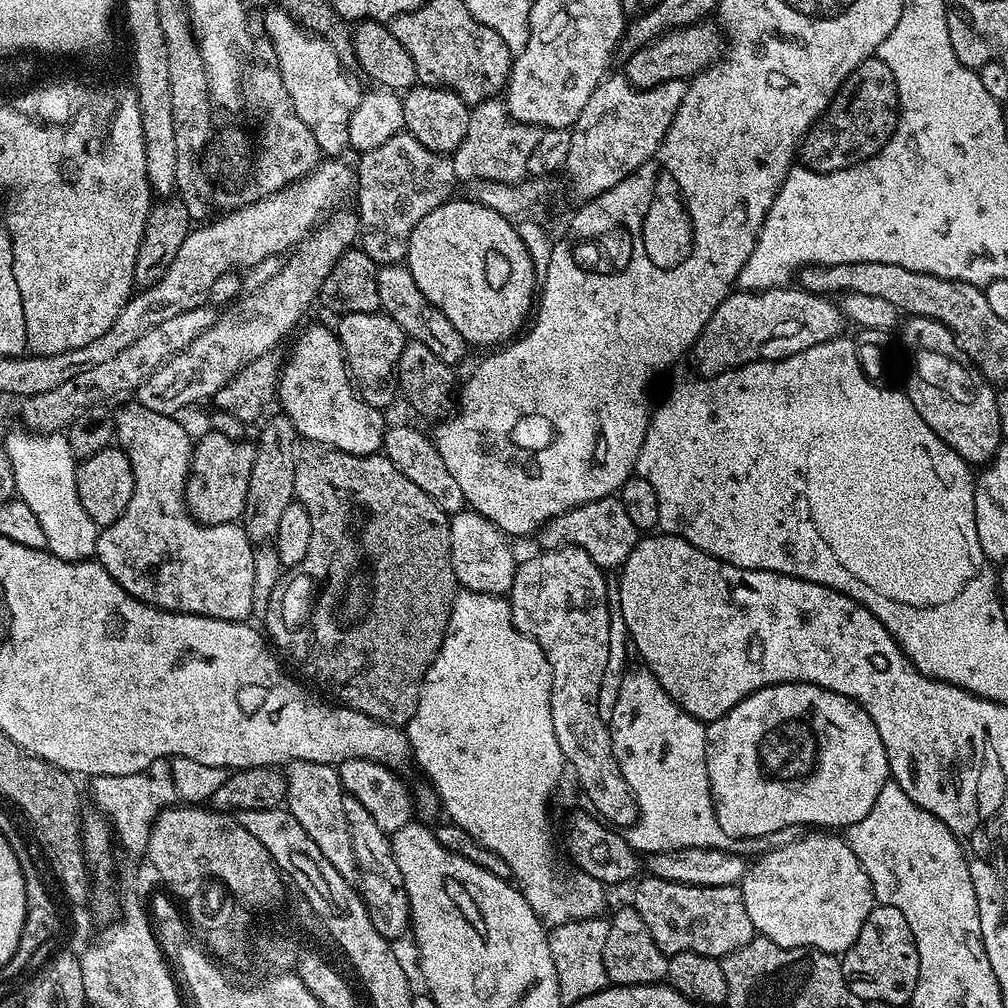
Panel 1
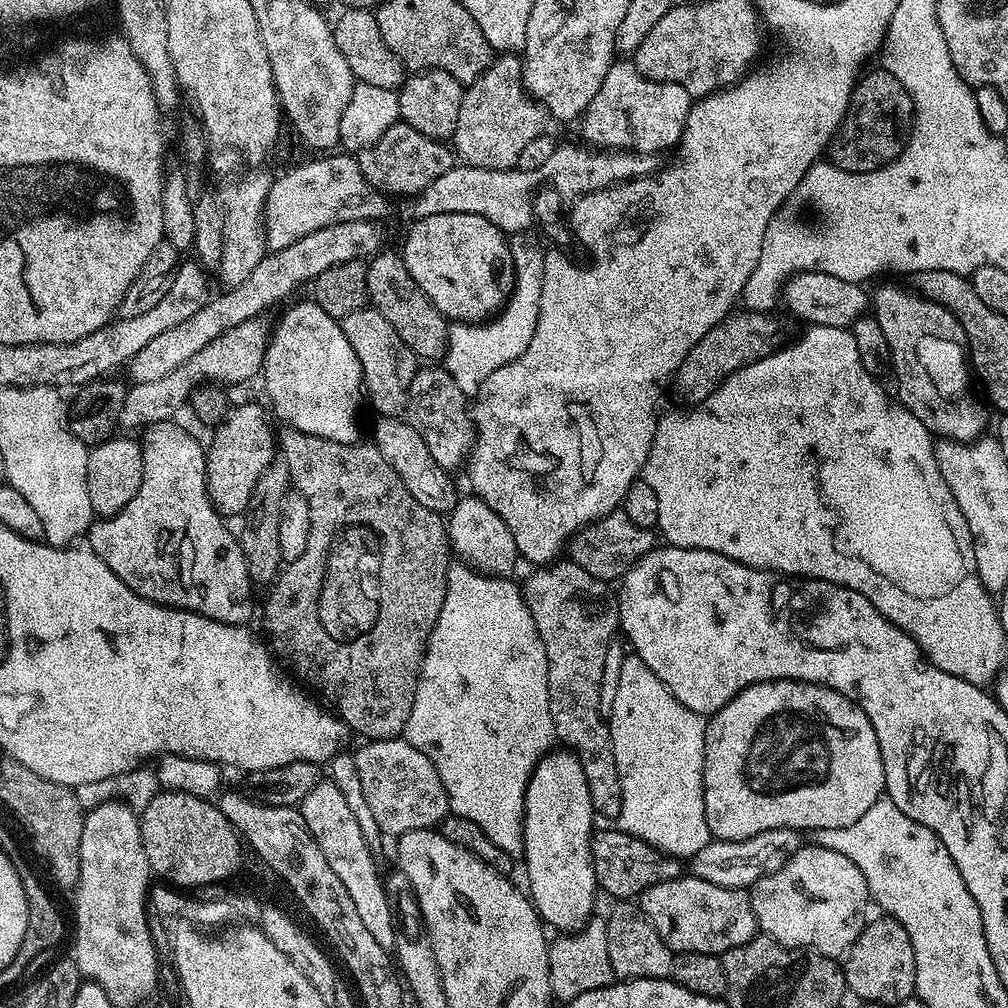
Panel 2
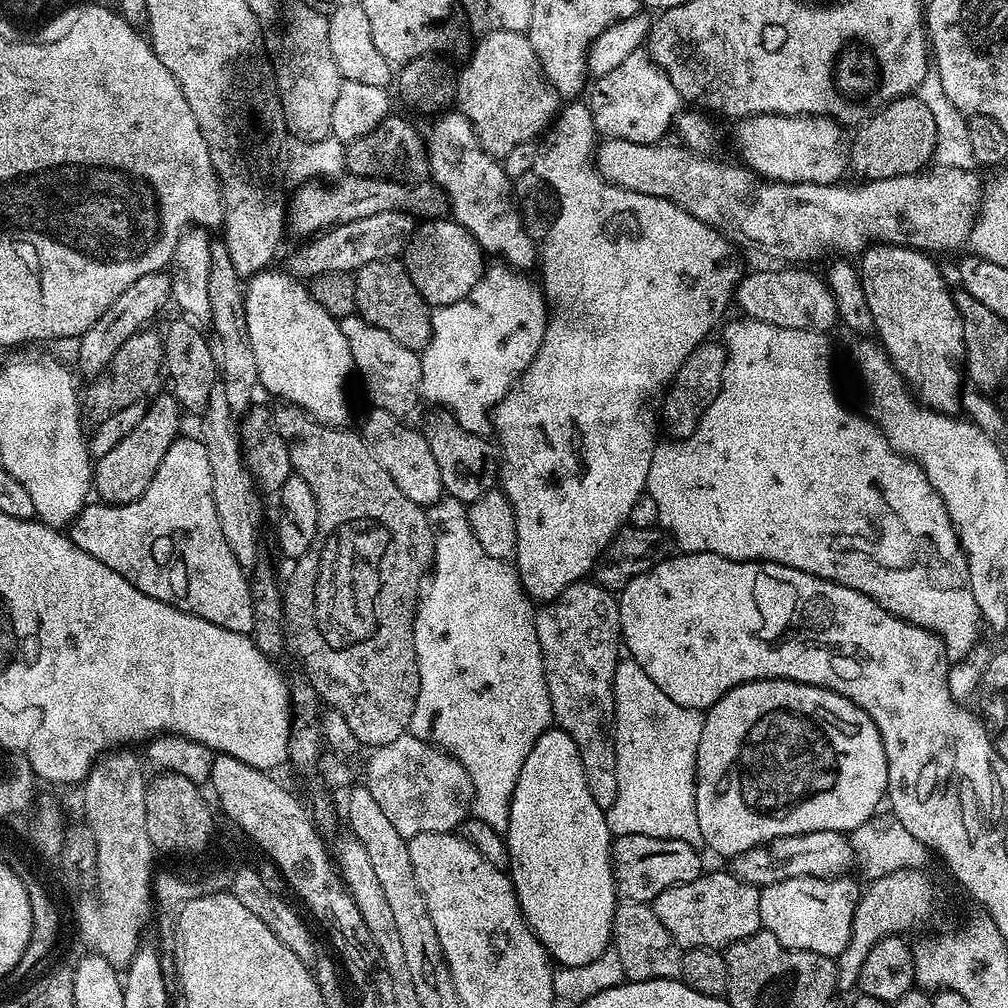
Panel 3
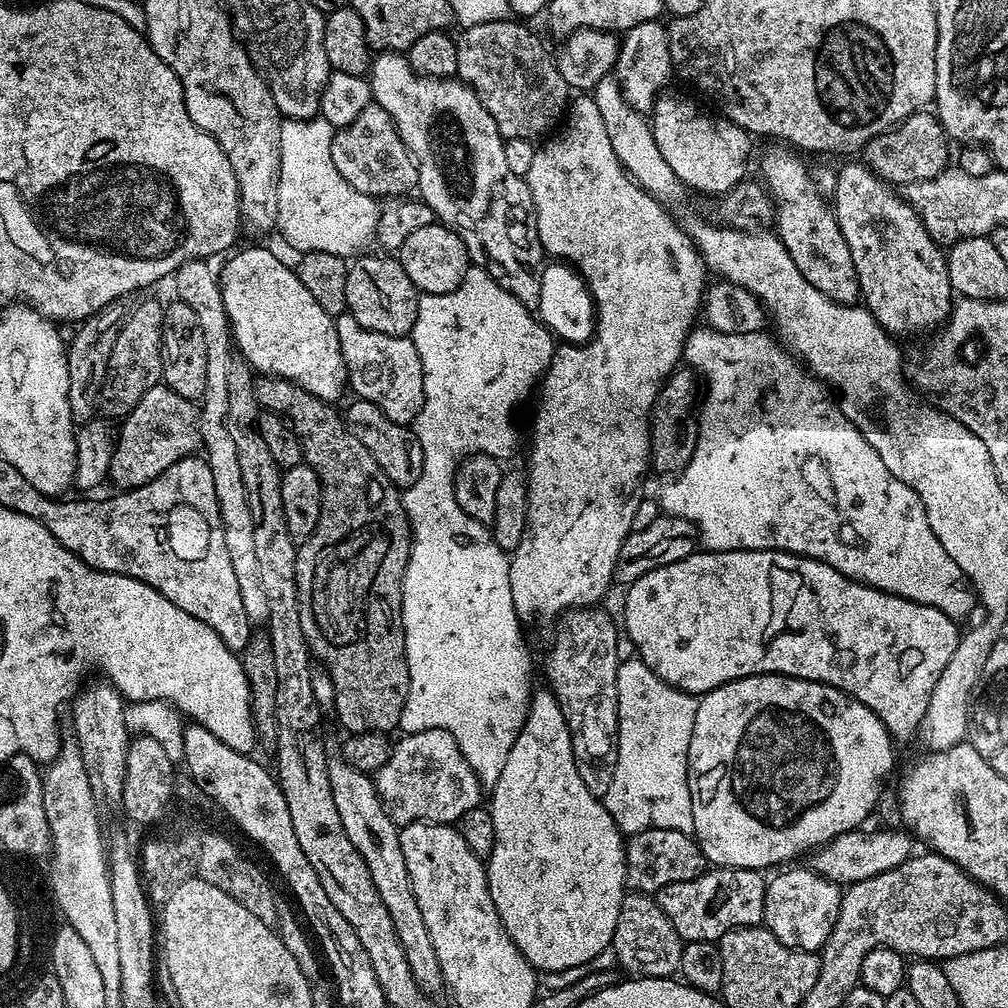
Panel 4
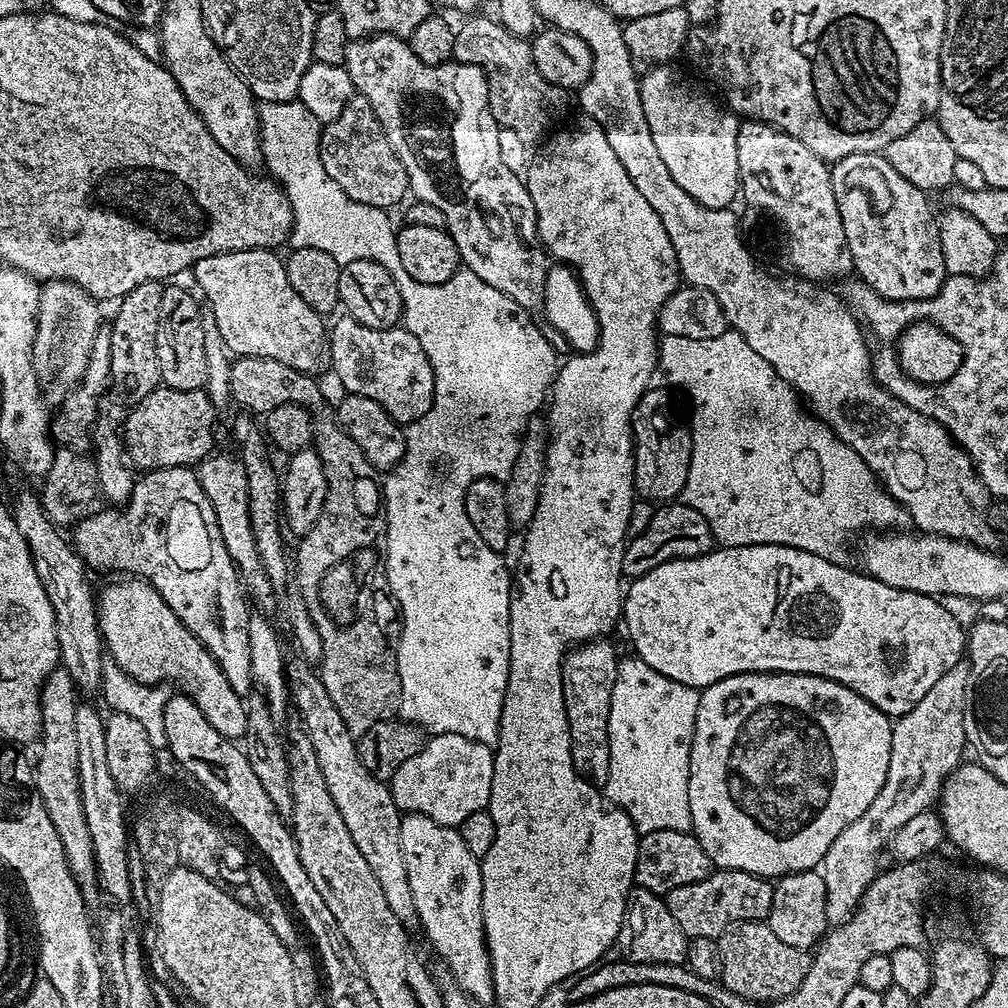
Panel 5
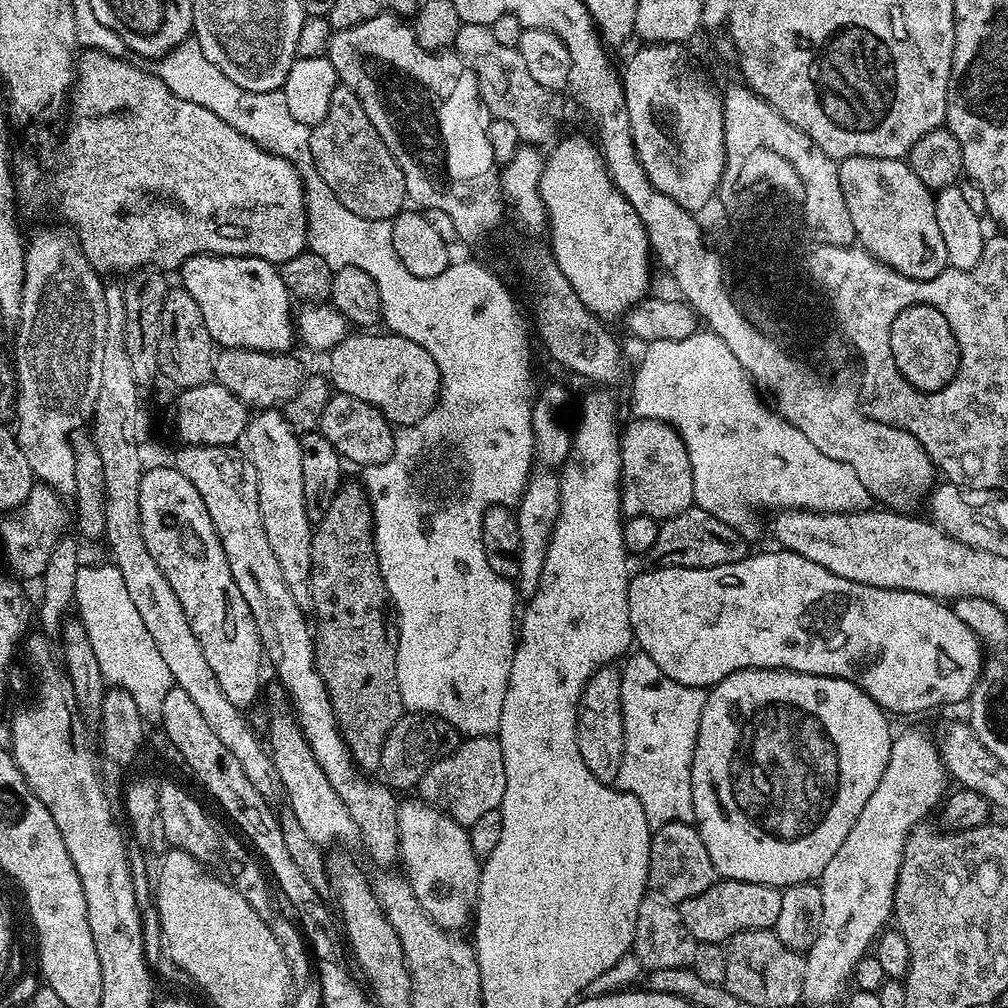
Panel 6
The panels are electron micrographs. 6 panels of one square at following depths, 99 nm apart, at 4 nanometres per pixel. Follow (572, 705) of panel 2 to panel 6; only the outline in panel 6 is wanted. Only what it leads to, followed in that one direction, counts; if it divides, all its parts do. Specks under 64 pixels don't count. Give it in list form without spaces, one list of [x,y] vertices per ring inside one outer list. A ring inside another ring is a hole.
[[[605,666],[599,668],[586,682],[580,695],[580,705],[576,708],[576,741],[578,754],[582,754],[582,762],[603,782],[611,785],[618,774],[620,759],[624,753],[624,723],[620,709],[620,668]]]

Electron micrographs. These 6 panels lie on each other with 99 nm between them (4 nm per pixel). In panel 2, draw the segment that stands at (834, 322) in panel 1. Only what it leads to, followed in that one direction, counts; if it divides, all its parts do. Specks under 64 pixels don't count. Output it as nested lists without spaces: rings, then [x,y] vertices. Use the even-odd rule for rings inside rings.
[[[741,311],[725,316],[693,346],[686,358],[682,358],[682,366],[678,366],[674,377],[674,389],[685,400],[685,405],[702,404],[724,377],[738,371],[744,364],[769,356],[781,347],[780,324],[772,317],[774,315],[768,312]]]

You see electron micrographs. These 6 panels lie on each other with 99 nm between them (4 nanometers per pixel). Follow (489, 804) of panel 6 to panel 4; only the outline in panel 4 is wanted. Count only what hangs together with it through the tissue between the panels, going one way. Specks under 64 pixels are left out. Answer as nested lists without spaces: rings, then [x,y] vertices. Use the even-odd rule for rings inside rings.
[[[426,730],[425,732],[409,732],[401,735],[401,740],[395,741],[394,747],[388,753],[388,760],[374,773],[376,789],[380,795],[380,800],[384,803],[384,808],[390,814],[390,818],[398,826],[405,824],[446,824],[455,825],[456,821],[462,818],[462,814],[466,814],[466,810],[474,810],[481,803],[480,792],[482,793],[482,785],[480,779],[474,774],[474,770],[466,762],[466,758],[462,754],[462,750],[458,746],[458,742],[454,742],[454,738],[446,730]]]

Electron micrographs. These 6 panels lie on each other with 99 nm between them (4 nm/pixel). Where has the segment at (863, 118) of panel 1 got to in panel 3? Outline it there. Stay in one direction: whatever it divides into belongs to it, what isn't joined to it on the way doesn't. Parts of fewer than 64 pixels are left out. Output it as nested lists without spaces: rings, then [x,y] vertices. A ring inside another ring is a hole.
[[[916,94],[899,96],[897,100],[892,100],[885,108],[874,113],[867,122],[859,125],[855,132],[856,137],[853,140],[851,137],[850,140],[850,164],[853,169],[857,168],[864,175],[865,181],[894,178],[895,176],[914,176],[918,172],[925,171],[936,155],[934,114],[930,114],[930,110],[926,110],[926,106]]]

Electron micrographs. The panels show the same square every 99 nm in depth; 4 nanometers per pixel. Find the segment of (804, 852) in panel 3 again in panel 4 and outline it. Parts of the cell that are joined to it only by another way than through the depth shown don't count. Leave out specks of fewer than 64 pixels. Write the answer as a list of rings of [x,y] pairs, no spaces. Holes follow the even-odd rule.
[[[853,830],[836,836],[826,844],[821,844],[811,853],[811,871],[818,876],[825,876],[827,880],[841,886],[851,886],[857,880],[865,880],[874,877],[878,873],[893,869],[908,860],[913,853],[913,839],[909,833],[901,832],[880,832],[874,834],[862,834],[863,831]]]

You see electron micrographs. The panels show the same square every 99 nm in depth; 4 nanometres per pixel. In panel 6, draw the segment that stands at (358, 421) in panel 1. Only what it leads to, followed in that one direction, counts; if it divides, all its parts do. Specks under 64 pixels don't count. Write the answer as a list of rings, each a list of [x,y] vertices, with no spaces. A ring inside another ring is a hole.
[[[191,256],[185,264],[180,265],[178,275],[182,279],[182,287],[188,291],[190,298],[194,298],[194,302],[198,302],[198,310],[202,310],[202,322],[206,322],[206,330],[210,330],[210,338],[221,349],[225,348],[249,348],[250,350],[258,350],[259,352],[288,352],[291,349],[293,340],[297,339],[298,333],[294,323],[294,308],[292,312],[293,297],[286,290],[286,286],[280,277],[280,269],[275,264],[266,262],[257,256]]]

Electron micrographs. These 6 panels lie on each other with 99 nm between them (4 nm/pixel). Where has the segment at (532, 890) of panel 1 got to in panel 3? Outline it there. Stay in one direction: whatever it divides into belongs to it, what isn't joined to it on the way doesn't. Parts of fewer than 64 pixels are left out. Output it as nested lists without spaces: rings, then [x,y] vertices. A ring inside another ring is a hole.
[[[451,498],[441,499],[431,505],[430,519],[436,533],[436,559],[433,560],[430,569],[430,579],[423,589],[422,595],[416,601],[416,621],[412,627],[414,634],[414,650],[418,662],[418,698],[414,702],[414,714],[408,723],[408,732],[427,744],[434,744],[437,748],[443,748],[470,774],[472,783],[472,812],[486,826],[494,826],[494,830],[504,834],[508,830],[508,819],[510,818],[510,802],[514,794],[514,786],[518,782],[518,774],[522,774],[522,762],[526,762],[526,754],[534,750],[534,742],[542,733],[553,727],[554,717],[552,714],[552,703],[546,686],[546,674],[544,673],[544,655],[538,642],[538,630],[536,629],[537,609],[533,601],[520,584],[520,573],[507,560],[490,558],[486,550],[482,550],[482,542],[474,534],[474,530],[468,521],[468,510],[459,500]]]

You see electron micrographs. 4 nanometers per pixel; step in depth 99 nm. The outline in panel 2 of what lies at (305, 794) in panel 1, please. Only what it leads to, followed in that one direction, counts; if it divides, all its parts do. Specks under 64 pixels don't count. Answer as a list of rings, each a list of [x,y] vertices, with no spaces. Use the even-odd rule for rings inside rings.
[[[321,779],[298,805],[298,810],[314,838],[318,842],[318,850],[322,850],[322,858],[330,862],[330,870],[334,870],[338,882],[346,886],[346,894],[354,902],[354,911],[362,921],[362,926],[370,930],[370,934],[378,946],[389,950],[395,949],[398,935],[397,925],[394,923],[392,902],[388,898],[388,891],[384,889],[385,877],[380,876],[376,869],[376,860],[372,857],[369,840],[362,834],[353,811],[349,809],[346,799],[338,786],[331,779]]]

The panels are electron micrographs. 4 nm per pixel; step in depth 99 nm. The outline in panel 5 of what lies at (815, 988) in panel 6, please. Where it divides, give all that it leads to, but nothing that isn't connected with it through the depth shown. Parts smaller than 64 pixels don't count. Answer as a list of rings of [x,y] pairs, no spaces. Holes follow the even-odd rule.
[[[964,662],[954,665],[945,676],[938,678],[938,682],[934,682],[934,686],[930,686],[930,690],[926,690],[926,698],[922,698],[922,702],[918,702],[914,710],[910,710],[893,723],[890,738],[890,770],[886,770],[886,782],[882,790],[878,790],[878,798],[874,798],[874,802],[866,806],[866,814],[862,814],[862,818],[856,819],[838,834],[820,863],[820,873],[826,885],[827,920],[831,925],[844,924],[852,916],[862,894],[881,871],[880,850],[882,848],[884,850],[889,845],[896,832],[903,828],[910,818],[917,817],[937,803],[940,790],[948,775],[961,767],[960,759],[964,756],[964,748],[966,752],[964,695],[968,669],[969,665]]]

